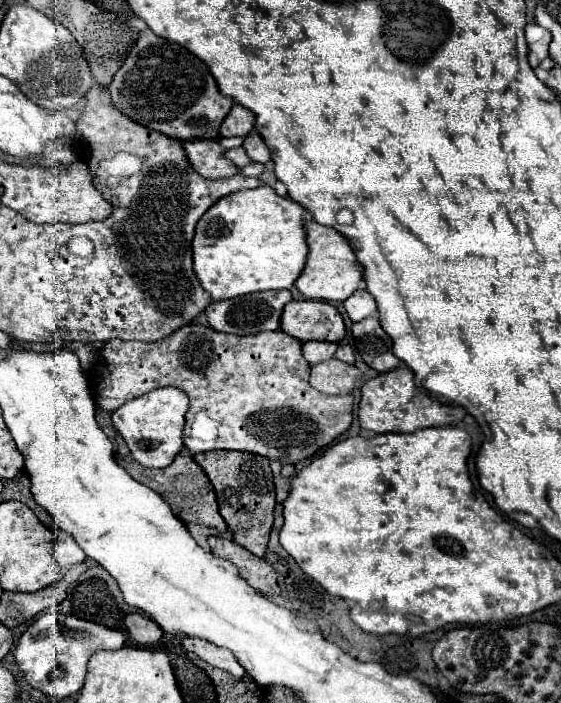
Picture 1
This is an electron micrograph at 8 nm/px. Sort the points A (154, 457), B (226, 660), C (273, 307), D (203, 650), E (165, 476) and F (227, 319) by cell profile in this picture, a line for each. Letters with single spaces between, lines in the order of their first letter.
A
B D
C F
E

